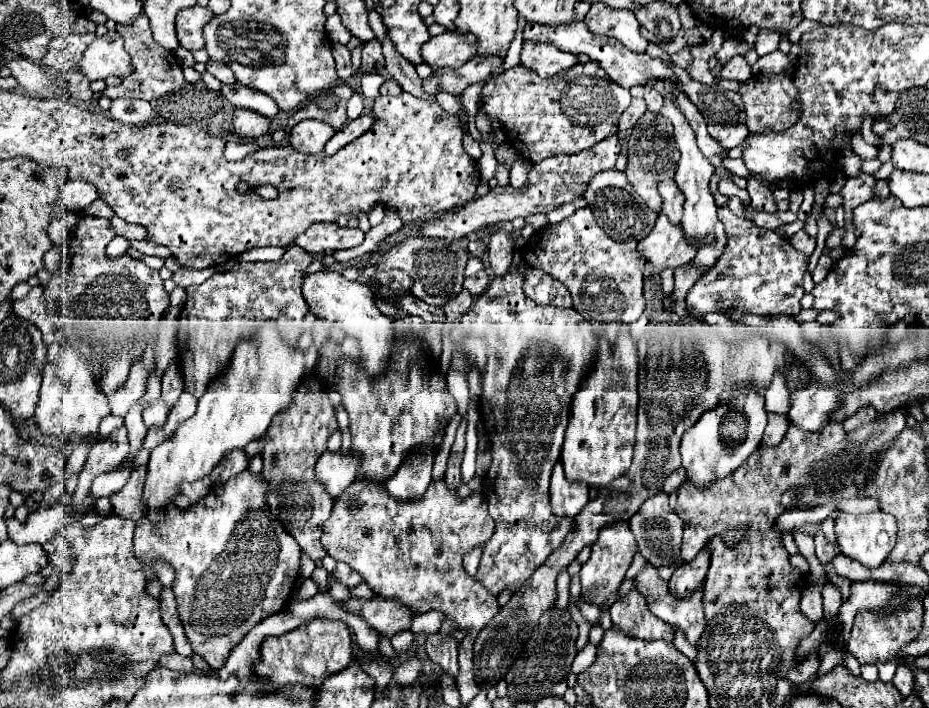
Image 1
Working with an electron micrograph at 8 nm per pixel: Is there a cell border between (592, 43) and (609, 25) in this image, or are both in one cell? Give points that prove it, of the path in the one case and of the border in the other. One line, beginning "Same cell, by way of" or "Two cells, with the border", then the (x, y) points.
Two cells, with the border (584, 21), (590, 32), (616, 38), (616, 40), (619, 40), (632, 52), (646, 53)

